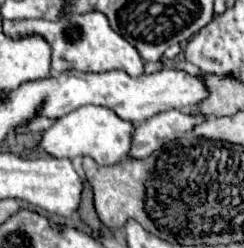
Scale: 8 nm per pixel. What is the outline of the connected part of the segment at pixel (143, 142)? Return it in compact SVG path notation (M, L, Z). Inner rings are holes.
M182 110L160 112L154 118L144 120L136 126L130 156L134 158L150 156L154 150L158 150L156 142L182 138L184 134L192 132L194 126L198 126L204 120L206 116L200 112L182 112Z

